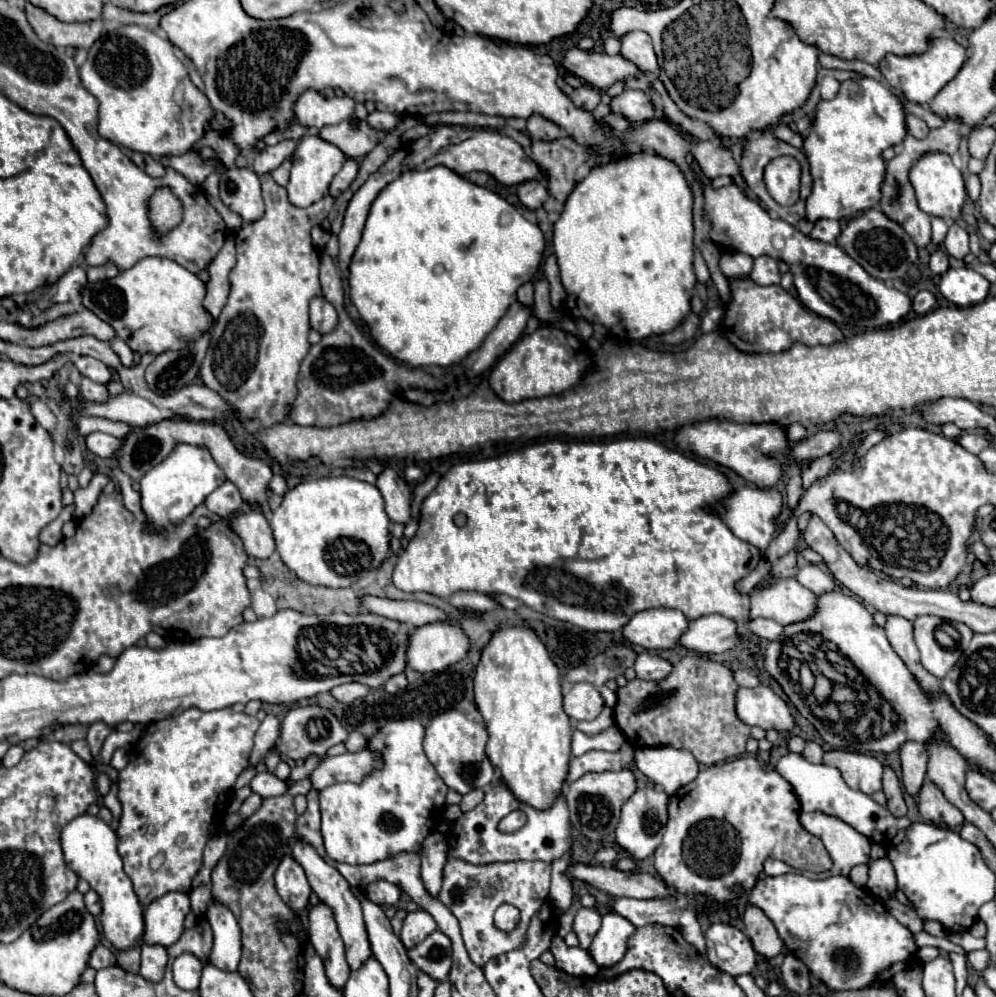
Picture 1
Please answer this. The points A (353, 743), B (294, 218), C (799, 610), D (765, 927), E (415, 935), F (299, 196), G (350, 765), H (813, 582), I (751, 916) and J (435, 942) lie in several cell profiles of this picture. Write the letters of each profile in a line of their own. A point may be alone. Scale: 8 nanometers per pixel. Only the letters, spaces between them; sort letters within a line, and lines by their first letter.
A
B
C
D I
E
F
G
H
J

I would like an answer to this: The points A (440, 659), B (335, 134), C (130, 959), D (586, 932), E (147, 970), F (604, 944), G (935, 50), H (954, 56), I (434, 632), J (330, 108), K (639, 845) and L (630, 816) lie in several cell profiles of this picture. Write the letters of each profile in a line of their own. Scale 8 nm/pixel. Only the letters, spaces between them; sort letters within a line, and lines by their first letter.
A I
B
C
D
E
F
G H
J
K L

